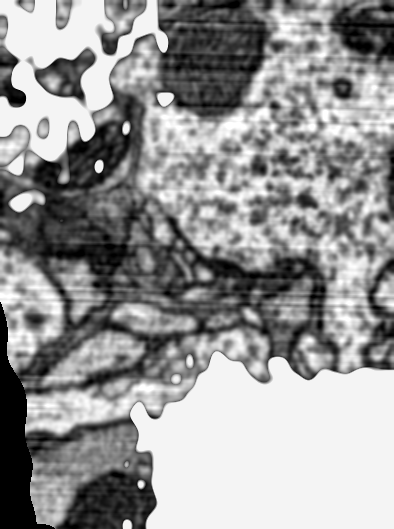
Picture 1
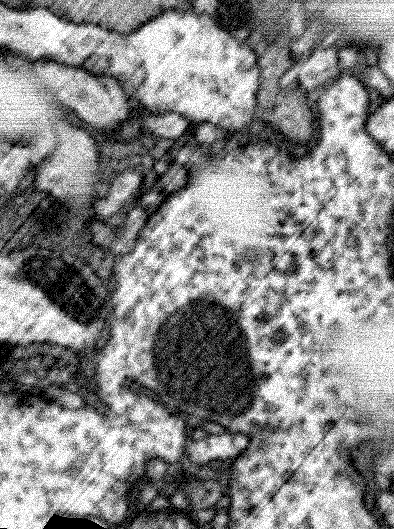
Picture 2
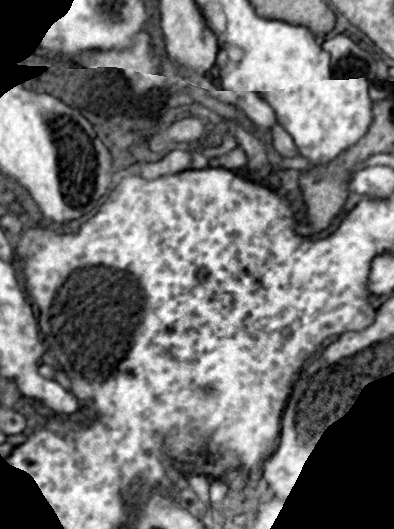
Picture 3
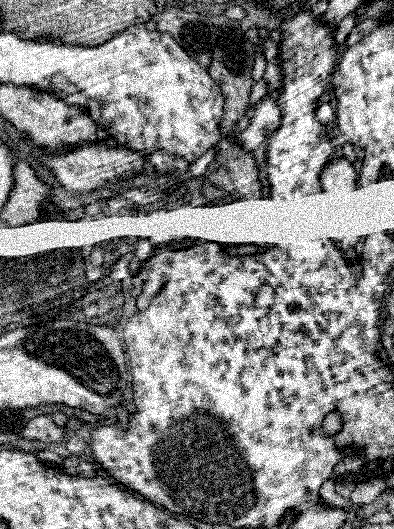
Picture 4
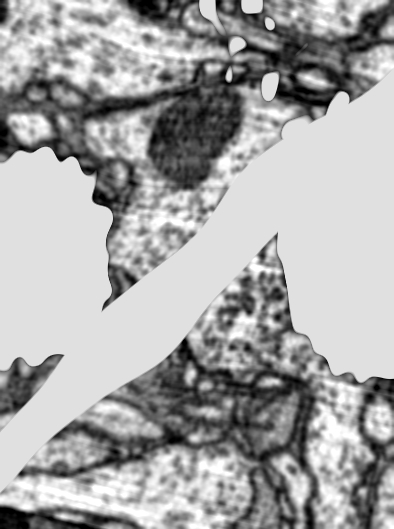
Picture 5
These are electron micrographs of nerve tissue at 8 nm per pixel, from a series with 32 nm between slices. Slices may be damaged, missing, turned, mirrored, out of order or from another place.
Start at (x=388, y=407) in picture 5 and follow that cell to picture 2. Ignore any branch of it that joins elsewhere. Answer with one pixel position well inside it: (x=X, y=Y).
(x=385, y=125)

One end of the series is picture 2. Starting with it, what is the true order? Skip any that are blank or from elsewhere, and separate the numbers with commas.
2, 3, 1, 4, 5

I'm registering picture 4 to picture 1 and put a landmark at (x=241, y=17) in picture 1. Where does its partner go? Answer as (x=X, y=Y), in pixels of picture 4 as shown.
(x=235, y=515)

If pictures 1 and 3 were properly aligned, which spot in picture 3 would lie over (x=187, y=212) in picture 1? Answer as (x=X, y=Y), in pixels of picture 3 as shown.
(x=182, y=191)

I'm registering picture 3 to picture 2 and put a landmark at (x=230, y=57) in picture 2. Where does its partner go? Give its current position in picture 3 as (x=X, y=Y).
(x=353, y=106)

